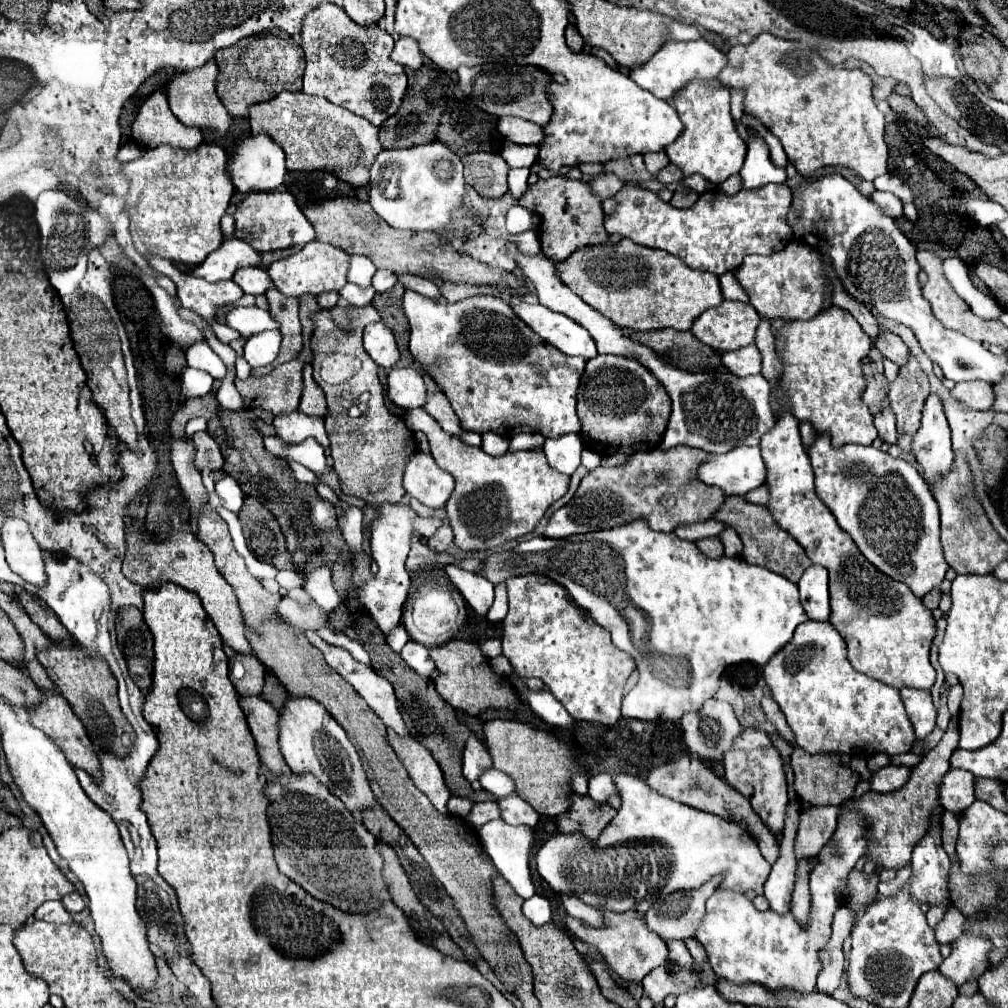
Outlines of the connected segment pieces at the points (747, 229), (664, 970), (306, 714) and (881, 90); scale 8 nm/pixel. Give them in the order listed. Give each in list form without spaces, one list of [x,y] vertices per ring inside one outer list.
[[[625,184],[615,198],[619,206],[605,218],[609,234],[617,232],[641,246],[667,250],[669,254],[681,258],[687,266],[701,268],[717,276],[735,270],[747,254],[773,254],[783,250],[793,240],[785,218],[793,194],[785,184],[741,190],[735,196],[727,196],[721,190],[709,190],[703,192],[691,208],[673,208],[655,192],[629,184]]]
[[[669,940],[669,962],[643,978],[643,990],[655,1004],[669,994],[681,994],[695,988],[699,974],[693,970],[693,958],[683,940]]]
[[[295,696],[287,700],[279,720],[279,746],[293,774],[313,774],[333,796],[337,796],[347,806],[353,816],[361,816],[363,810],[369,810],[377,804],[355,746],[347,738],[345,730],[319,702]]]
[[[869,64],[865,68],[865,74],[871,76],[871,80],[873,80],[873,98],[875,100],[885,100],[893,92],[893,88],[897,84],[897,80],[893,80],[893,78],[881,78],[881,76],[877,76],[875,70]]]

